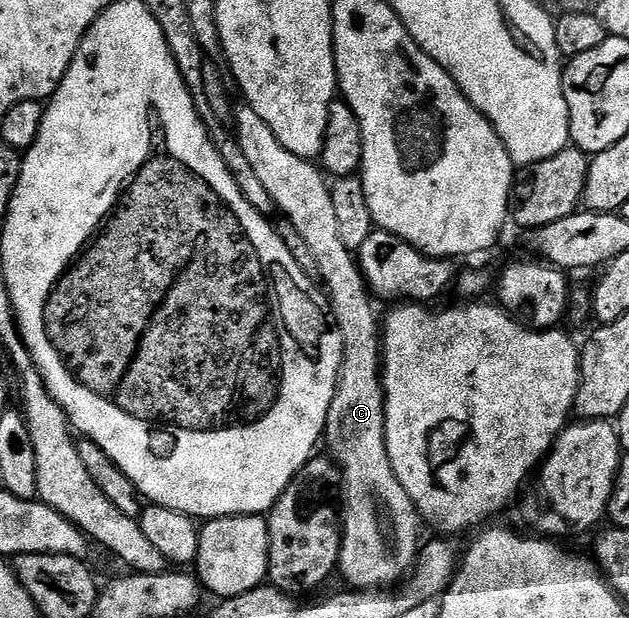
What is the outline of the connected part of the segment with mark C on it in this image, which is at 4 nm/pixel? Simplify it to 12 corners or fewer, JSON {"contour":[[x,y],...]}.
{"contour":[[245,104],[232,129],[316,260],[342,337],[324,446],[336,570],[394,588],[420,515],[386,447],[382,334],[327,175]]}

